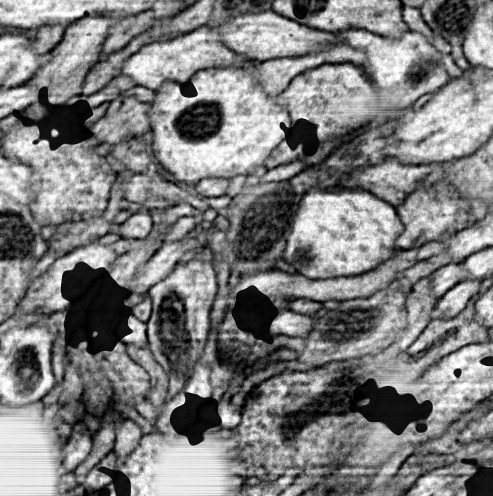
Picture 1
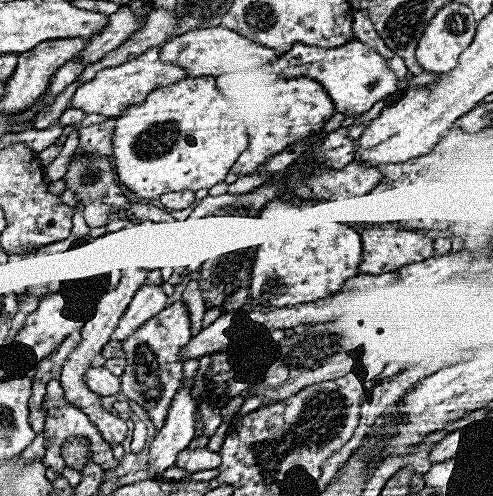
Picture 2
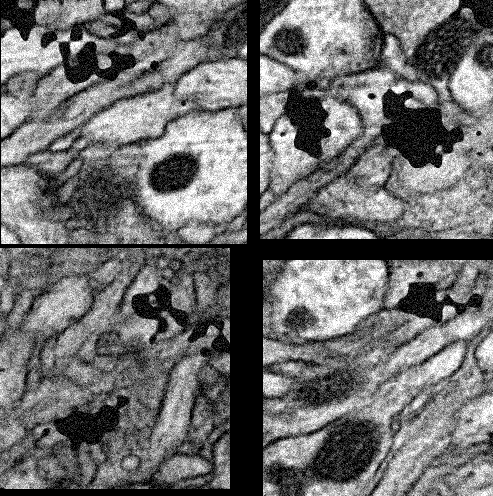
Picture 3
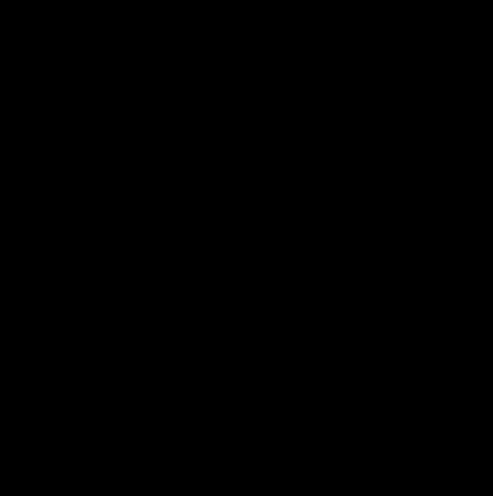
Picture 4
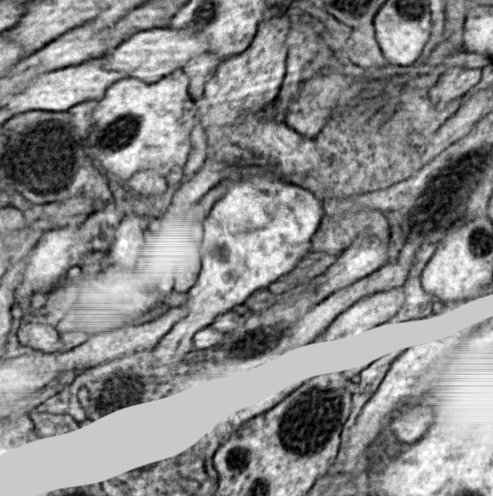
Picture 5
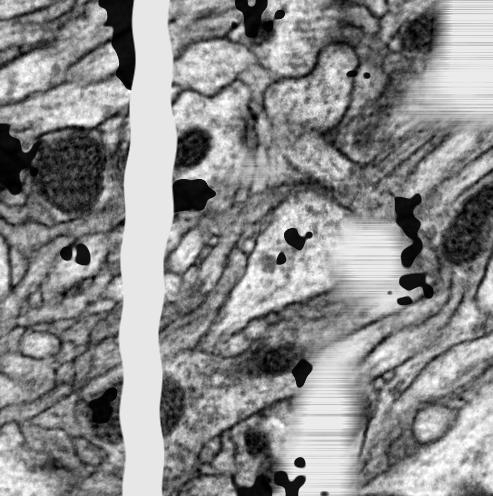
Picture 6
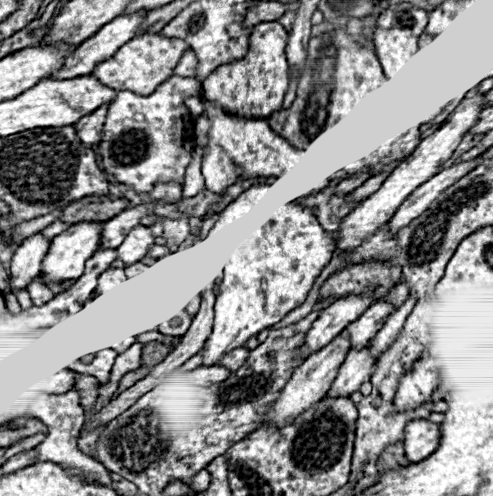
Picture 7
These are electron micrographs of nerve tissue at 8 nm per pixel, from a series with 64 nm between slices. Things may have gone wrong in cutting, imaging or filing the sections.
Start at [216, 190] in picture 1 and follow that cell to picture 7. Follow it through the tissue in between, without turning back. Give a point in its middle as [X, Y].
[165, 193]

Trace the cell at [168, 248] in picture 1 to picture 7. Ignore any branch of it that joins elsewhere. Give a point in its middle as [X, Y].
[134, 249]

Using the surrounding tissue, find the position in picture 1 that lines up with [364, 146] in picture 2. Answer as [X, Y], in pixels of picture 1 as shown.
[406, 139]

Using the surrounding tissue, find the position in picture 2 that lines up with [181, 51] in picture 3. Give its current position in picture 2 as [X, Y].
[161, 19]

